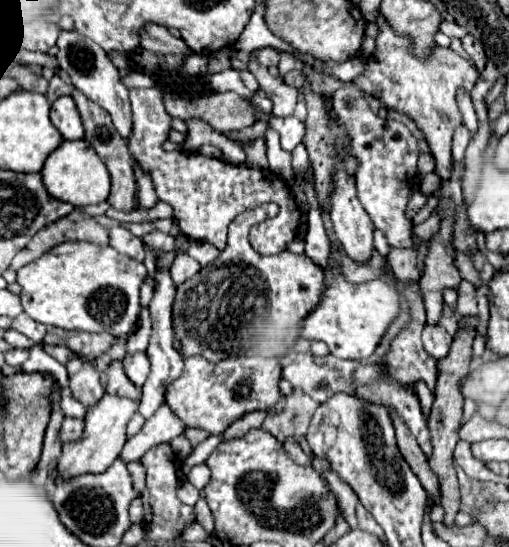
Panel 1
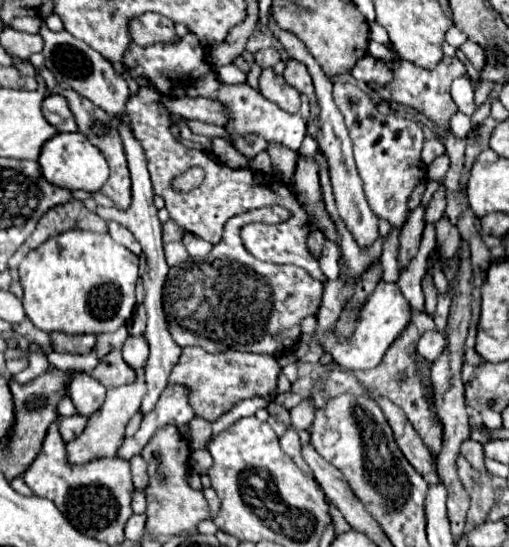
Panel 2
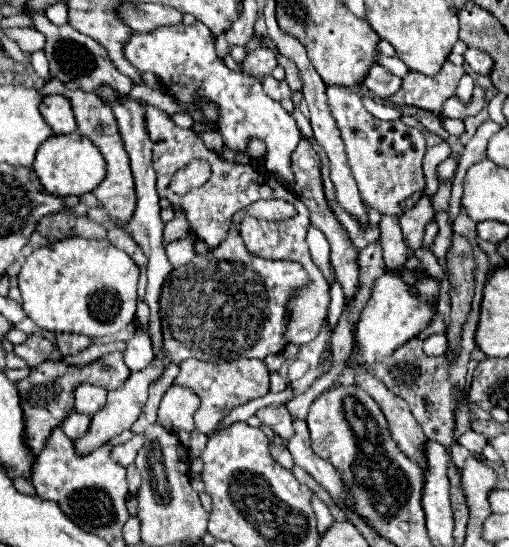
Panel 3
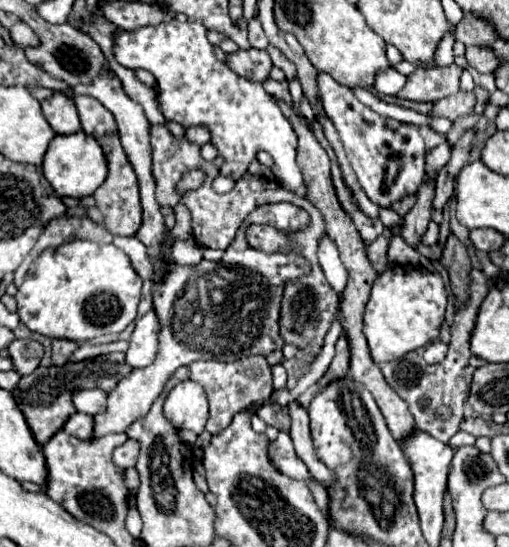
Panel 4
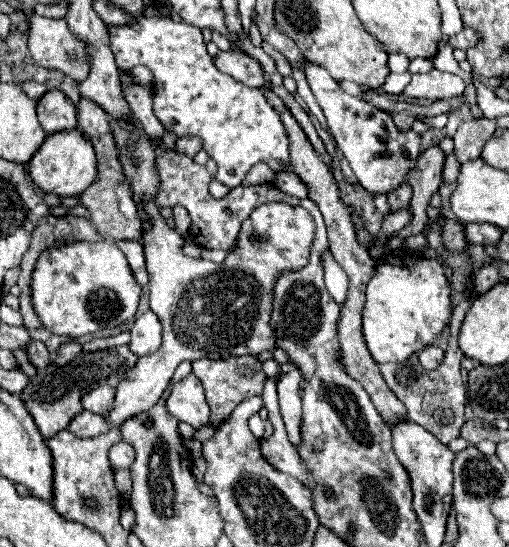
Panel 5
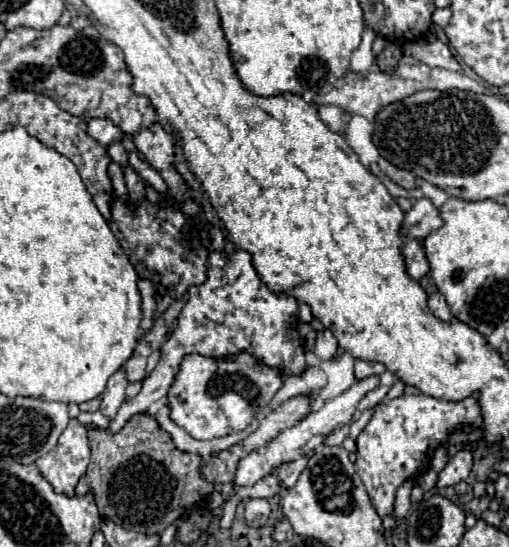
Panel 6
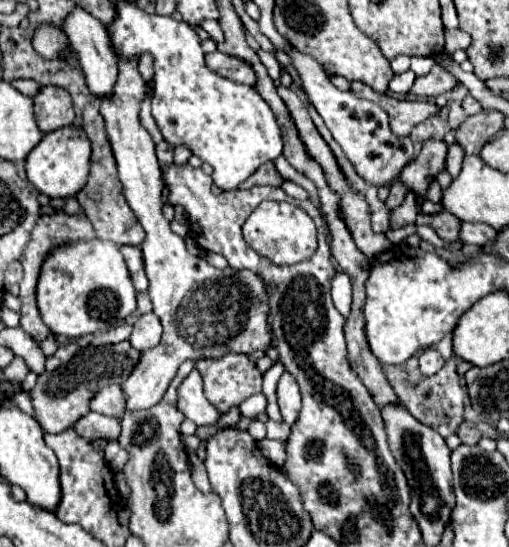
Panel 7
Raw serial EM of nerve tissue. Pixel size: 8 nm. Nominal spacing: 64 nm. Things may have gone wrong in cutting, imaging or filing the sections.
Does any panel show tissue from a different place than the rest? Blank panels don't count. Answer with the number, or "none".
6

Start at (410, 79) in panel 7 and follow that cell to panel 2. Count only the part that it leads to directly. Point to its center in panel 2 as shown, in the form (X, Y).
(379, 72)

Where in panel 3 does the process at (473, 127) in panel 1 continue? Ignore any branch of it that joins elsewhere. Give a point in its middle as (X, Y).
(465, 89)

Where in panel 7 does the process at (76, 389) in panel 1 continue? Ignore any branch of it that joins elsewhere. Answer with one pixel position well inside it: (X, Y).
(111, 402)

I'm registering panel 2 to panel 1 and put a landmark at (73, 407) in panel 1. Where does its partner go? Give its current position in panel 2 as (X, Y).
(73, 409)

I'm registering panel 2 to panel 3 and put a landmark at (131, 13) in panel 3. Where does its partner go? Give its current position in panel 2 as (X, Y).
(124, 20)

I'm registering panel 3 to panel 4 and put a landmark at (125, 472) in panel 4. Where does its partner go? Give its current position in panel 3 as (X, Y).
(123, 473)

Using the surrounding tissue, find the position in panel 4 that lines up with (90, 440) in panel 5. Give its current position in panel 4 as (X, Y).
(91, 441)

